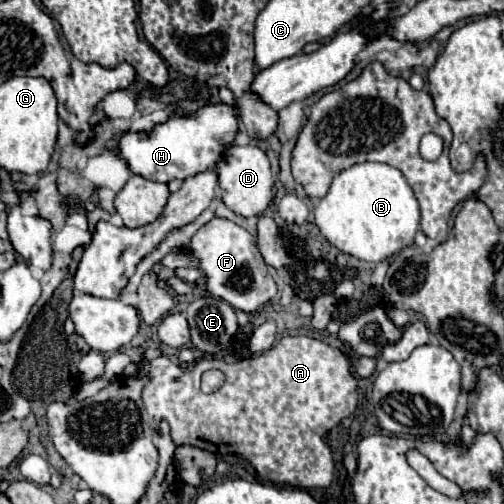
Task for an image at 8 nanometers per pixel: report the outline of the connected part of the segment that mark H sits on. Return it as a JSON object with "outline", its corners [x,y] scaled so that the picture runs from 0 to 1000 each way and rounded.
{"outline":[[[431,206],[431,210],[407,210],[391,222],[391,234],[371,234],[371,230],[359,230],[359,234],[335,234],[331,242],[315,246],[304,254],[304,262],[280,270],[280,266],[268,266],[268,262],[252,262],[236,274],[232,282],[232,294],[228,302],[240,306],[252,321],[256,321],[256,333],[260,341],[276,345],[276,349],[288,349],[296,357],[308,357],[308,361],[335,361],[343,353],[367,353],[367,349],[383,349],[383,345],[395,345],[395,341],[407,341],[419,325],[431,321],[446,282],[454,282],[462,270],[470,266],[470,218],[450,210],[450,206]]]}

